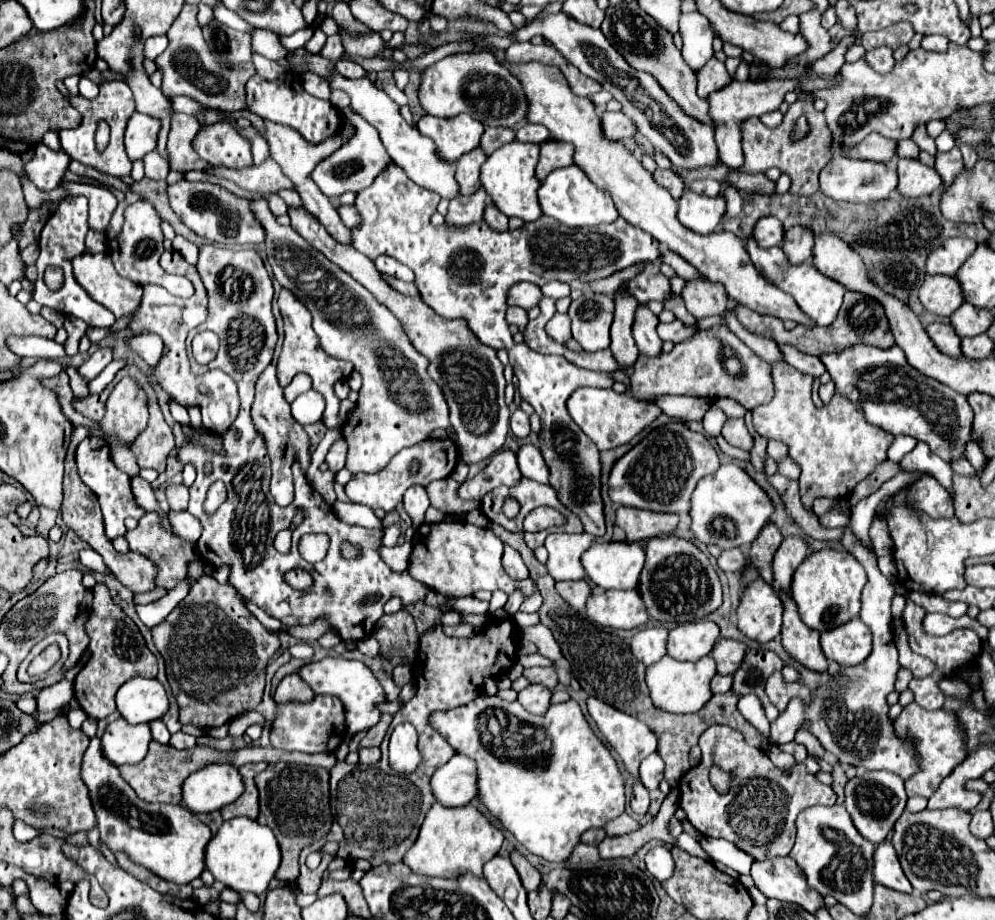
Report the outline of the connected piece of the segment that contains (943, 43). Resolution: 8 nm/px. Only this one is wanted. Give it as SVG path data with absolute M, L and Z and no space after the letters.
M942 35L925 36L921 42L921 47L934 52L944 52L948 48L949 41Z

